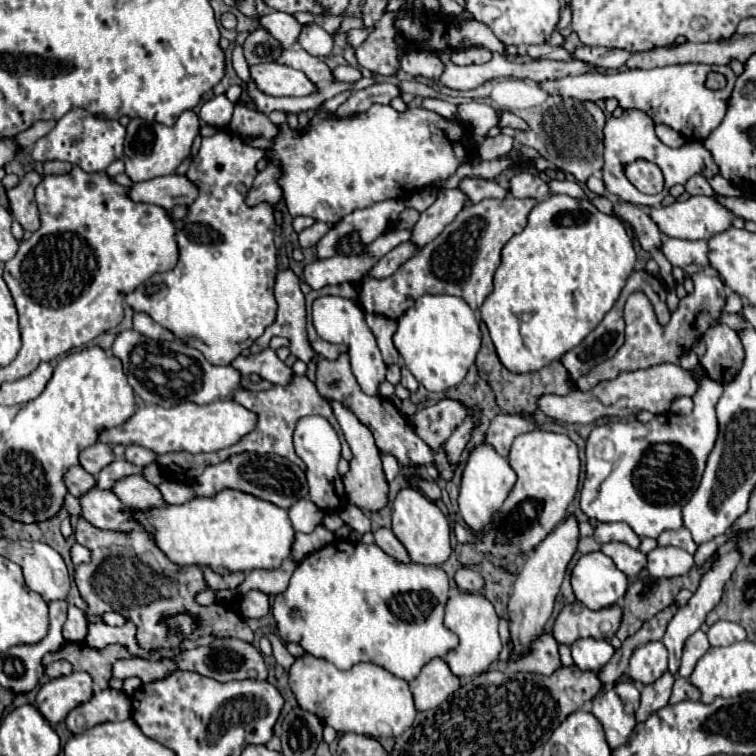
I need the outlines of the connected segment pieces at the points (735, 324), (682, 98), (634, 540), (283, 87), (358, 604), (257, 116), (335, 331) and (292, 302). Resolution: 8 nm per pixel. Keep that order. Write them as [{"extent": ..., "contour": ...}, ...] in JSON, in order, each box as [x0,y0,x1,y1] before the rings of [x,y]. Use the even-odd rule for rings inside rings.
[{"extent":[719,313,749,331],"contour":[[[733,313],[733,315],[721,315],[721,319],[719,319],[719,323],[725,323],[725,325],[729,325],[729,327],[733,327],[735,331],[741,331],[741,327],[749,327],[747,323],[745,323],[745,317],[741,315],[741,313]]]},{"extent":[541,65,735,141],"contour":[[[669,65],[657,69],[633,69],[621,71],[613,75],[583,73],[575,77],[563,77],[553,81],[543,81],[541,89],[549,95],[573,97],[579,101],[599,101],[615,97],[623,109],[641,109],[645,111],[655,123],[665,123],[679,131],[687,141],[703,141],[707,135],[723,121],[727,111],[727,99],[731,97],[735,83],[735,73],[727,65]],[[709,71],[723,73],[727,85],[719,91],[711,91],[705,87],[705,77]]]},{"extent":[593,523,639,549],"contour":[[[599,523],[595,527],[595,535],[593,539],[597,543],[611,543],[611,541],[617,541],[617,543],[627,543],[629,547],[637,549],[639,547],[639,537],[633,533],[633,529],[625,523]]]},{"extent":[249,63,317,97],"contour":[[[257,63],[249,67],[249,73],[257,89],[273,97],[303,97],[317,89],[301,71],[285,67],[281,63]]]},{"extent":[271,539,459,681],"contour":[[[335,539],[297,565],[285,595],[275,595],[271,611],[281,641],[299,643],[337,669],[369,661],[411,681],[427,661],[445,657],[459,643],[457,635],[443,625],[447,593],[449,581],[439,567],[405,565],[377,545]]]},{"extent":[231,105,279,137],"contour":[[[237,105],[233,119],[231,119],[231,131],[237,135],[261,135],[261,137],[275,137],[279,133],[279,129],[269,121],[267,115],[261,115],[261,111],[257,109],[247,109]]]},{"extent":[313,297,387,395],"contour":[[[319,297],[313,303],[313,325],[321,339],[325,339],[329,343],[345,343],[349,347],[351,369],[353,369],[353,375],[355,375],[359,387],[367,395],[379,395],[379,385],[385,381],[387,365],[381,359],[377,341],[365,323],[365,315],[363,315],[361,307],[343,297]]]},{"extent":[251,269,315,363],"contour":[[[279,269],[277,279],[275,279],[275,299],[277,299],[277,305],[279,305],[279,309],[277,309],[277,319],[275,319],[275,323],[269,325],[269,327],[265,329],[265,333],[251,345],[251,353],[259,353],[259,351],[267,349],[267,347],[269,347],[269,339],[275,337],[275,335],[279,335],[279,337],[289,339],[289,343],[291,343],[289,349],[291,349],[291,353],[293,353],[297,359],[301,359],[303,363],[309,363],[309,361],[315,357],[315,353],[313,353],[311,345],[309,345],[307,329],[305,329],[305,325],[307,325],[307,321],[305,321],[305,295],[303,295],[301,289],[299,289],[299,277],[297,277],[291,269]]]}]

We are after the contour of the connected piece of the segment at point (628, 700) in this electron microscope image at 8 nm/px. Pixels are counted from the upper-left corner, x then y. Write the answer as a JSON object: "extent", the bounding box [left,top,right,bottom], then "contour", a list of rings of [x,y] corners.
{"extent":[591,681,639,749],"contour":[[[623,681],[613,689],[599,693],[593,699],[591,713],[599,719],[605,731],[605,739],[611,749],[627,743],[635,727],[635,709],[639,707],[639,689],[635,683]]]}

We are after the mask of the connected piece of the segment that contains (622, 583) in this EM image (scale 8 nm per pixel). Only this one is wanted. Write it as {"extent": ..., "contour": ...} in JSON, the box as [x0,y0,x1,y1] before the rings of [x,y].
{"extent":[571,551,627,609],"contour":[[[601,551],[583,555],[571,571],[571,587],[585,607],[603,609],[617,603],[627,591],[627,575]]]}

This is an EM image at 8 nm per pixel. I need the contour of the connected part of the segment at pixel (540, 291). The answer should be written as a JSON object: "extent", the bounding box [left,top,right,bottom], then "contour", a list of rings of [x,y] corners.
{"extent":[479,195,633,373],"contour":[[[569,195],[539,201],[527,227],[501,249],[493,291],[479,309],[501,363],[513,373],[531,373],[561,359],[601,323],[633,265],[633,241],[621,221]]]}

